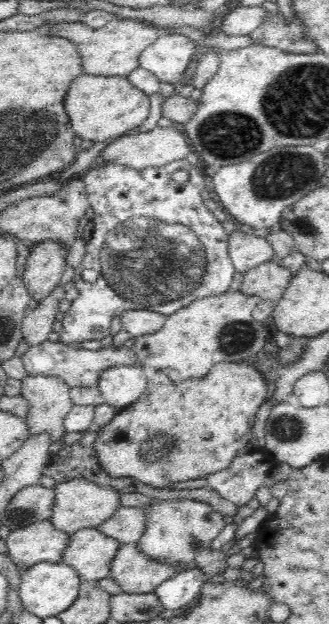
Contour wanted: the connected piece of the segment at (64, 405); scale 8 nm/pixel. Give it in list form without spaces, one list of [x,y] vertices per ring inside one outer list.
[[[27,373],[22,379],[22,394],[29,400],[29,413],[25,421],[29,428],[29,435],[47,432],[51,434],[51,443],[66,434],[64,419],[67,412],[74,406],[70,396],[69,384],[57,376],[33,375]]]

